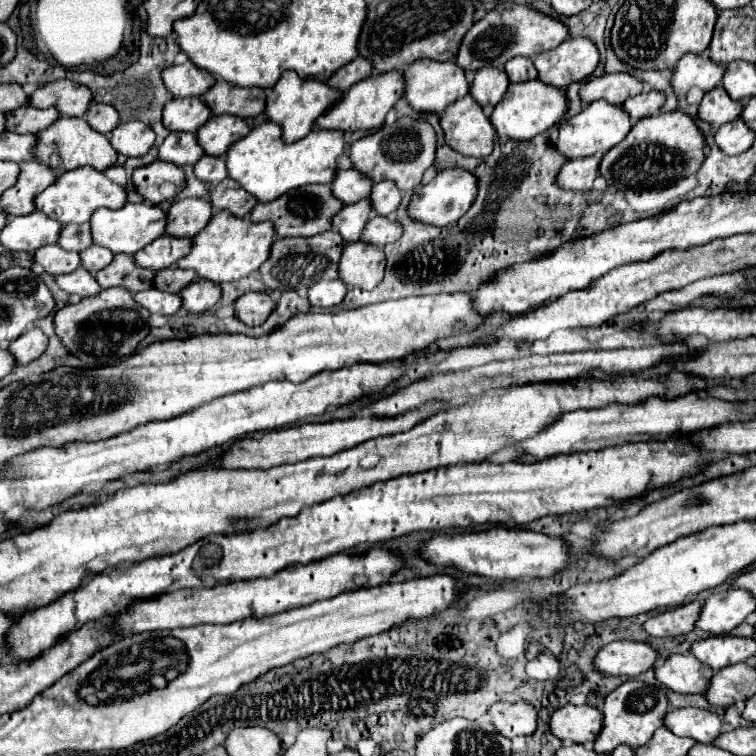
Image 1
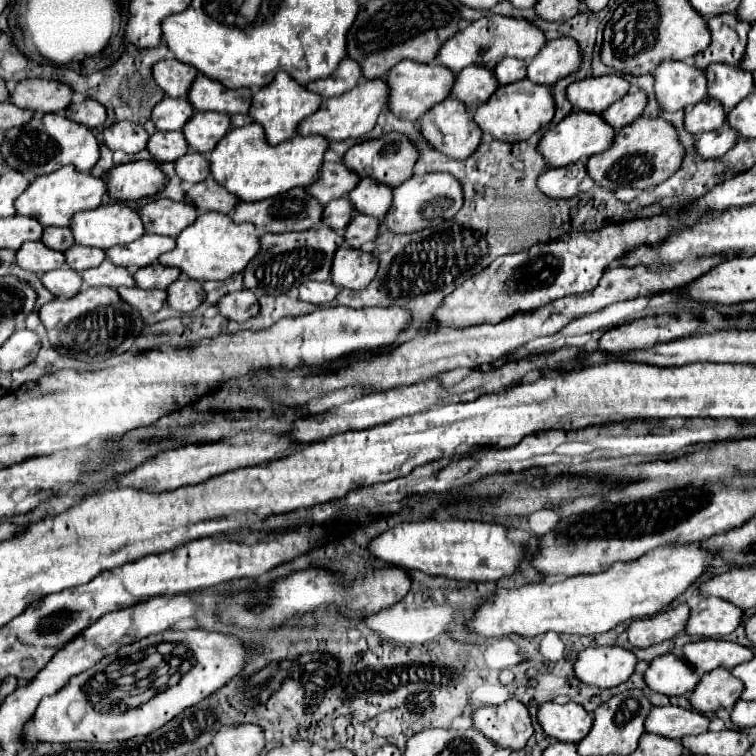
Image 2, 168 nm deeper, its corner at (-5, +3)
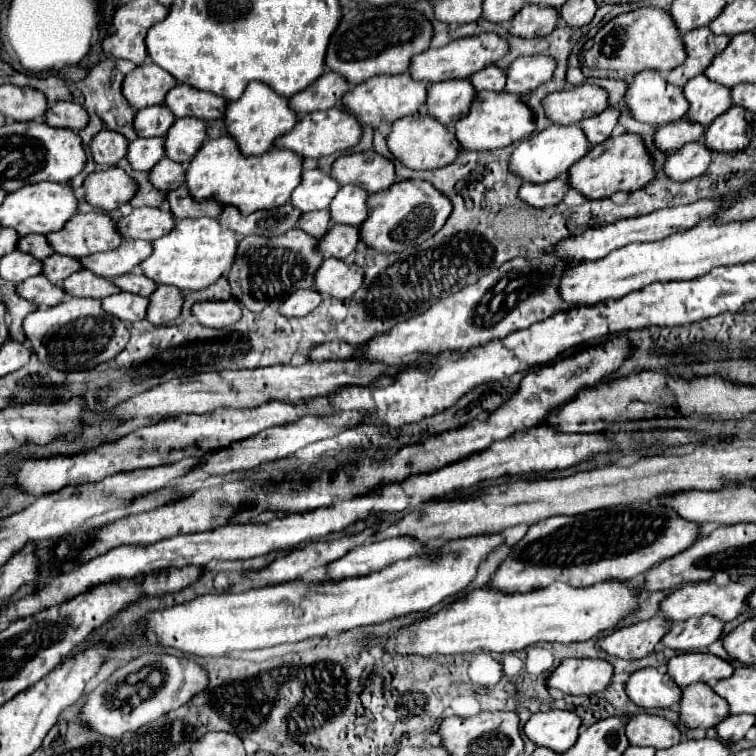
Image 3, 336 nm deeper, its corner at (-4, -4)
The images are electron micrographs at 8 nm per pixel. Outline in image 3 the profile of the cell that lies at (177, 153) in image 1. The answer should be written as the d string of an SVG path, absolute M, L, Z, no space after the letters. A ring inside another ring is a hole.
M136 138L134 142L128 144L126 158L134 170L148 172L162 158L162 140L160 138L158 140Z

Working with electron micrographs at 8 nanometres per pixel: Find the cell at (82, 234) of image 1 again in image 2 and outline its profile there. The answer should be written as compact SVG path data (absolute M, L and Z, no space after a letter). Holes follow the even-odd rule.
M51 227L43 231L43 241L47 243L47 247L51 249L59 249L59 251L67 251L71 245L75 245L73 239L73 231L67 229L59 229L59 227Z

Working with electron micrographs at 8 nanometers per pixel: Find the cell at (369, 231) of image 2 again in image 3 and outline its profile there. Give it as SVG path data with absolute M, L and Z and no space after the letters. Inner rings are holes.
M334 224L318 242L318 250L324 258L346 258L356 250L356 244L360 242L358 226L348 224Z

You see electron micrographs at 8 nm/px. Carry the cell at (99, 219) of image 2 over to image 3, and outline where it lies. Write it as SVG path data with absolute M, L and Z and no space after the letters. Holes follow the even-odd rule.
M102 212L72 216L62 230L46 234L46 240L56 254L70 258L106 252L118 248L122 242L114 222L108 220L108 216Z

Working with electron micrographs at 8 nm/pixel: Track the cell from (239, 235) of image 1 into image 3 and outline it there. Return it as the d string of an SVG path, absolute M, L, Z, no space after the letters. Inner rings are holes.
M214 218L176 220L176 226L166 236L152 242L152 254L140 262L138 268L156 284L170 284L182 292L204 290L230 270L236 246L238 236L226 232L226 228L222 228Z

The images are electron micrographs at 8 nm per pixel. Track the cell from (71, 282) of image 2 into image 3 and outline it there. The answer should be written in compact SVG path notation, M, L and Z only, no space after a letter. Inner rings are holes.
M42 274L18 284L16 294L22 296L24 300L36 304L39 308L49 308L54 304L60 304L64 300L64 294L62 294L60 286L50 284Z

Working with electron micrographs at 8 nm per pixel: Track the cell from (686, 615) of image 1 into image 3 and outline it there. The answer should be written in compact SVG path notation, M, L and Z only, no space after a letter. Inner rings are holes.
M660 616L636 622L632 626L618 628L608 636L596 640L596 646L610 656L624 658L624 660L638 660L654 652L654 646L666 634L670 622L662 620Z

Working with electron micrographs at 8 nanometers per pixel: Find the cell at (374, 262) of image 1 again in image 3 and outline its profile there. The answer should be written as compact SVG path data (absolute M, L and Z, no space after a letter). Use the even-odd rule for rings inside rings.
M328 258L314 274L314 290L338 300L350 298L362 286L362 268Z

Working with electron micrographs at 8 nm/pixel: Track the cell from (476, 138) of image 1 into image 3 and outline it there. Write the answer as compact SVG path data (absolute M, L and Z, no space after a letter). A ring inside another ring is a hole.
M412 114L396 120L390 134L386 136L386 144L392 156L412 170L442 168L450 164L450 160L454 160L460 150L458 144L454 144L454 134L444 124L438 124L438 120L434 120L430 114Z

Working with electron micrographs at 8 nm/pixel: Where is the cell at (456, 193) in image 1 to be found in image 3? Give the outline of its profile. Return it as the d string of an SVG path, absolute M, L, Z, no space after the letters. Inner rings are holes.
M402 180L368 196L368 218L360 224L360 240L378 252L402 252L432 238L452 212L450 200L426 180Z

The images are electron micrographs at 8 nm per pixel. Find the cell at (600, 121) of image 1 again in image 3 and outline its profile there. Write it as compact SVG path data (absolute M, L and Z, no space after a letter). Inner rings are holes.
M552 124L550 128L538 132L536 136L530 136L516 144L516 148L508 160L508 170L514 176L522 178L524 182L544 184L544 182L550 182L556 176L568 172L570 164L574 164L574 160L580 160L582 156L586 156L586 152L590 152L590 142L586 140L586 136L578 128L578 124L568 124L568 126Z

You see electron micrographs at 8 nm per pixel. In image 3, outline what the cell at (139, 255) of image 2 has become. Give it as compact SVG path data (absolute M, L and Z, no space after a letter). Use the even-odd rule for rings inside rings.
M124 240L118 248L94 256L82 256L78 262L82 270L90 270L96 276L114 280L128 274L132 266L140 264L150 254L150 244L146 240Z

